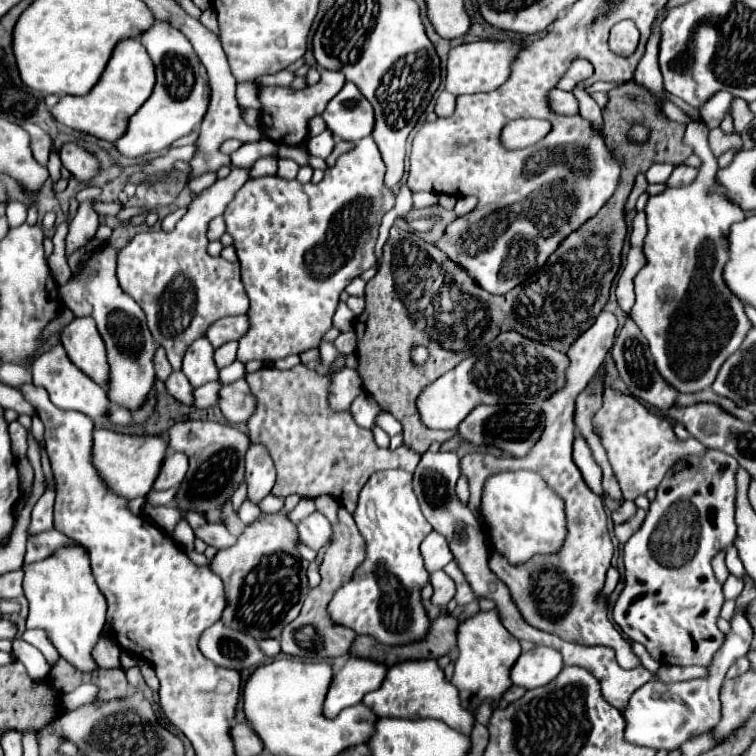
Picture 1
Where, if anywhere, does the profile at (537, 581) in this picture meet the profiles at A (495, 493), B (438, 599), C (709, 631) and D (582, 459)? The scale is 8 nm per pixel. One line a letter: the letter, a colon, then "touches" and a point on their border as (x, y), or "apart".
A: touches (552, 490)
B: apart
C: touches (617, 626)
D: touches (580, 470)

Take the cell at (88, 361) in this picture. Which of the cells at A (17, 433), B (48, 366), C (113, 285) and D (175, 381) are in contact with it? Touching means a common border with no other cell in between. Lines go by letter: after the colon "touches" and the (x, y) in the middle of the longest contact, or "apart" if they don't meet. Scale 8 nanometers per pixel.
A: apart
B: touches (80, 368)
C: touches (102, 340)
D: apart

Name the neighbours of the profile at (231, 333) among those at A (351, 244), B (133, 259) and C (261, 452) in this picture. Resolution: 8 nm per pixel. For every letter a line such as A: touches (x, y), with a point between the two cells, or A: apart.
A: touches (248, 329)
B: touches (221, 318)
C: apart

